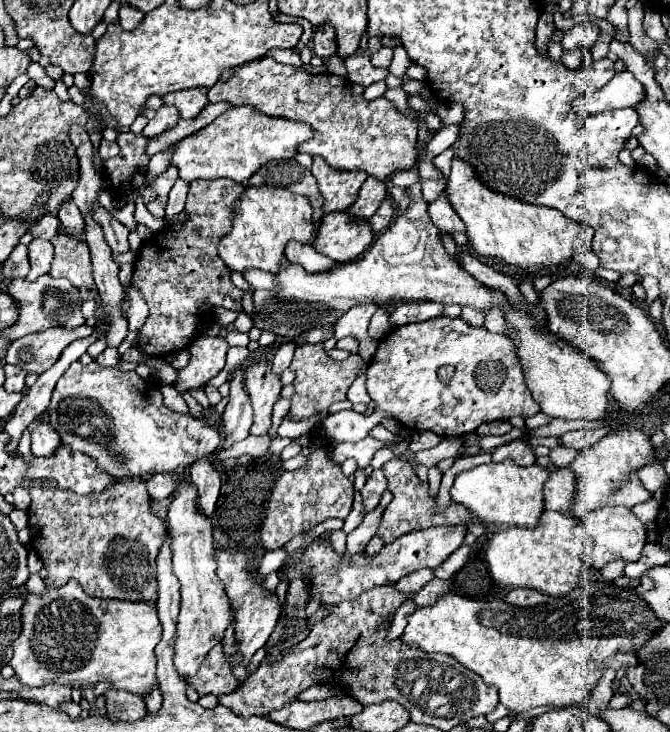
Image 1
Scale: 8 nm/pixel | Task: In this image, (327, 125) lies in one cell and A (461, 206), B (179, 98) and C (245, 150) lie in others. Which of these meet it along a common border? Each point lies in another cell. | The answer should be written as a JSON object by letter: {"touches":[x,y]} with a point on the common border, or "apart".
{"A":"apart","B":{"touches":[207,95]},"C":{"touches":[282,117]}}

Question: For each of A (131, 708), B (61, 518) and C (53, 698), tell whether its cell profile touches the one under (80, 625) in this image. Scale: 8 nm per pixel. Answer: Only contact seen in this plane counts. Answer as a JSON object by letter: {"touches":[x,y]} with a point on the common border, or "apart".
{"A":{"touches":[127,690]},"B":{"touches":[96,596]},"C":{"touches":[56,683]}}

